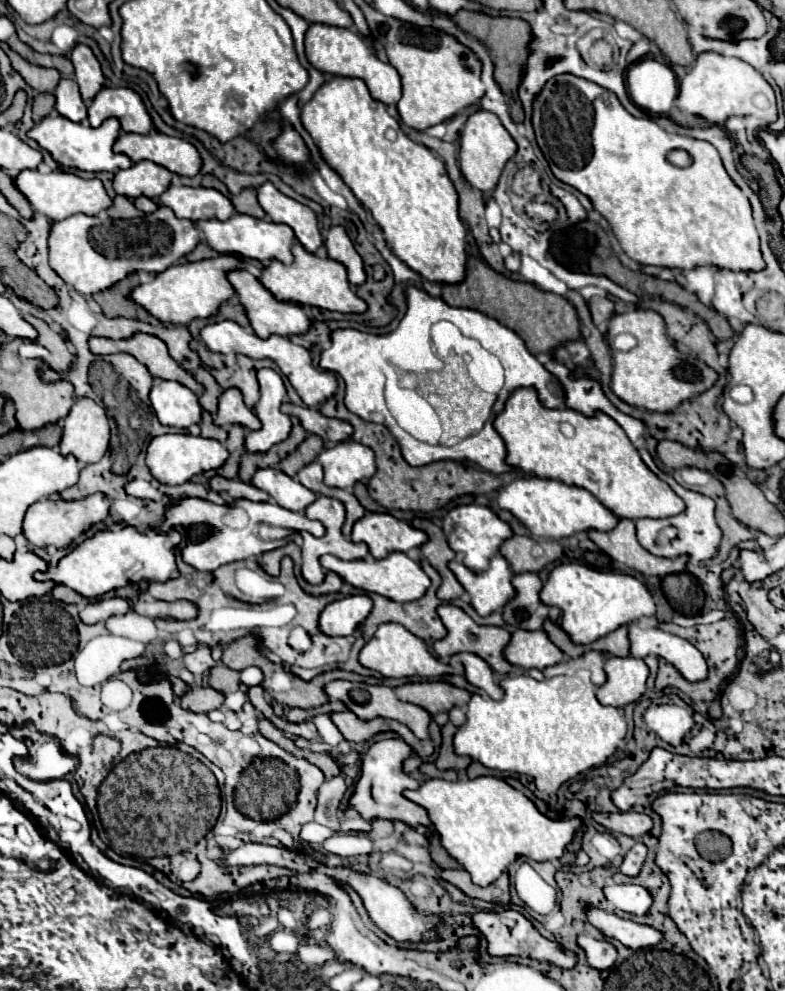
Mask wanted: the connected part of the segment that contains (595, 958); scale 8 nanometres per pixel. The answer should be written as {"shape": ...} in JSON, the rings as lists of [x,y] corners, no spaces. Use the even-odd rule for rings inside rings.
{"shape":[[[582,933],[578,937],[578,945],[584,949],[586,953],[586,959],[588,959],[588,965],[594,967],[594,969],[610,969],[618,957],[618,951],[616,947],[610,943],[610,941],[604,941],[604,939],[596,939],[588,933]]]}

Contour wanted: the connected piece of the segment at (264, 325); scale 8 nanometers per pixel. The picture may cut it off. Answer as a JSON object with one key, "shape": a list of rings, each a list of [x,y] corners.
{"shape":[[[246,262],[240,264],[238,271],[228,273],[228,279],[232,283],[232,287],[236,289],[236,293],[240,295],[242,305],[246,307],[248,319],[252,323],[252,329],[256,331],[256,335],[260,339],[268,339],[270,335],[282,335],[282,337],[292,337],[292,335],[300,335],[306,333],[312,325],[312,317],[306,313],[306,309],[298,303],[288,303],[288,301],[280,301],[276,299],[252,273],[248,273]]]}

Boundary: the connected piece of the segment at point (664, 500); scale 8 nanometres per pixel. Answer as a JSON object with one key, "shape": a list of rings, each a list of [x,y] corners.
{"shape":[[[524,387],[524,389],[512,391],[512,395],[506,401],[504,411],[494,419],[494,429],[500,433],[500,437],[506,443],[508,465],[516,467],[518,471],[526,475],[534,473],[544,479],[558,479],[566,485],[584,487],[618,517],[626,517],[632,521],[640,517],[662,519],[662,517],[672,517],[672,515],[682,513],[686,507],[684,501],[670,489],[670,485],[658,479],[646,467],[646,463],[640,459],[638,451],[630,443],[622,427],[618,427],[618,423],[602,411],[596,411],[592,417],[588,417],[574,409],[548,409],[540,403],[534,387]]]}

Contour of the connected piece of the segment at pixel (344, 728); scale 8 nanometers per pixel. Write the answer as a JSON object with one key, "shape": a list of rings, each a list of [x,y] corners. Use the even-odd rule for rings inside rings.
{"shape":[[[352,711],[332,713],[330,717],[332,717],[334,725],[340,729],[340,733],[344,735],[344,739],[352,741],[352,743],[364,743],[364,741],[372,739],[376,733],[382,733],[382,731],[396,731],[408,743],[412,743],[410,737],[414,737],[402,723],[390,721],[390,719],[382,719],[382,717],[364,721],[364,719],[358,719]]]}

